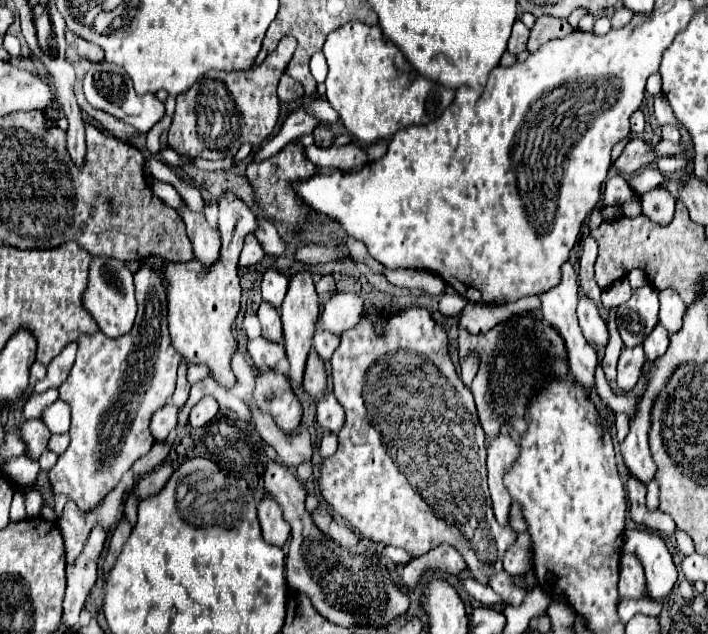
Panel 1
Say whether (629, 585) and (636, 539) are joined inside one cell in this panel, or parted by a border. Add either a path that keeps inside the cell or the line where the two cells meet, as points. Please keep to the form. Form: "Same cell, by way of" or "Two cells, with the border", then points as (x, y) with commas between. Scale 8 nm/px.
Two cells, with the border (624, 551), (635, 553), (635, 556), (638, 556), (638, 559), (642, 562), (646, 578), (645, 598)

